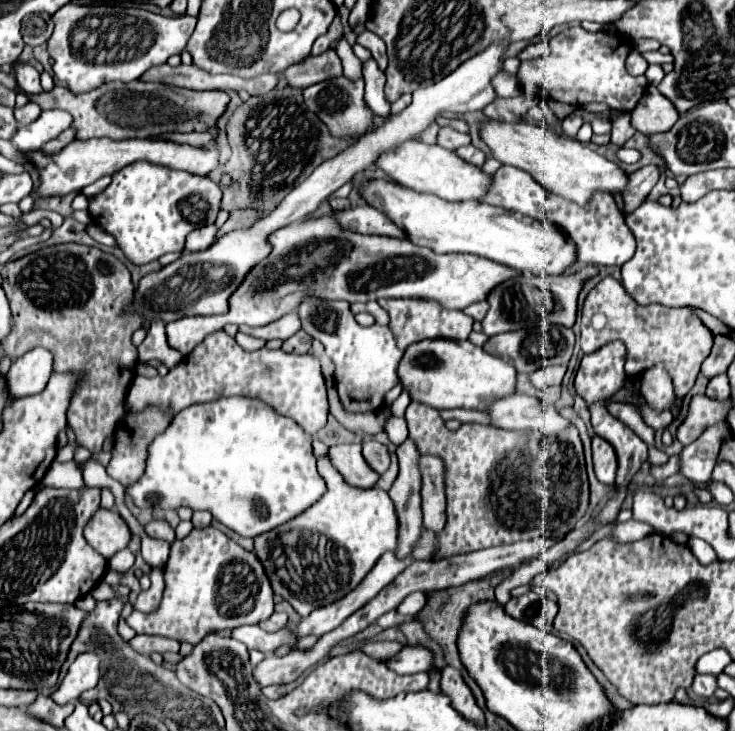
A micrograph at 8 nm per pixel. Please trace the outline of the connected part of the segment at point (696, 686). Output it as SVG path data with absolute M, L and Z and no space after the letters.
M696 674L694 682L692 682L692 686L690 686L690 690L692 690L696 696L704 696L704 698L714 696L716 688L718 688L718 686L716 686L716 676L712 676L712 674Z

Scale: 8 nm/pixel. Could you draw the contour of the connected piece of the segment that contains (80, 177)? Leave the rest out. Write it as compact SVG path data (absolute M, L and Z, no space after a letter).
M94 138L86 142L74 140L54 156L44 156L42 152L34 152L30 154L30 160L40 170L40 176L42 176L40 196L54 196L54 194L80 192L84 186L100 180L102 176L112 176L114 172L138 160L168 166L174 170L184 170L198 176L208 176L220 166L220 152L216 148L196 148L190 144L176 144L170 140L138 140L138 138L126 138L126 140L100 138L98 140Z

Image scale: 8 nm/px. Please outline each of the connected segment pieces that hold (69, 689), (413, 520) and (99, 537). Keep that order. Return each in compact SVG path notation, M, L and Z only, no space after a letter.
M80 654L70 666L60 688L52 694L52 700L58 704L76 702L84 690L96 688L100 680L100 658L98 654Z
M406 438L398 450L400 474L390 488L390 498L394 500L400 530L398 530L398 558L410 556L414 542L418 540L418 532L422 526L422 506L420 506L420 488L422 488L422 472L420 472L420 454L418 446L412 438Z
M100 508L92 520L88 522L84 534L88 534L88 544L98 550L106 560L110 560L116 552L130 546L132 532L128 524L120 518L116 510Z

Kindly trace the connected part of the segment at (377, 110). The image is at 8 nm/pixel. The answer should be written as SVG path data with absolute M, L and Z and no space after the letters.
M374 60L366 62L362 66L362 76L366 80L366 104L370 106L370 110L376 114L376 116L388 116L390 114L390 102L386 100L386 94L384 94L384 72L376 66Z

